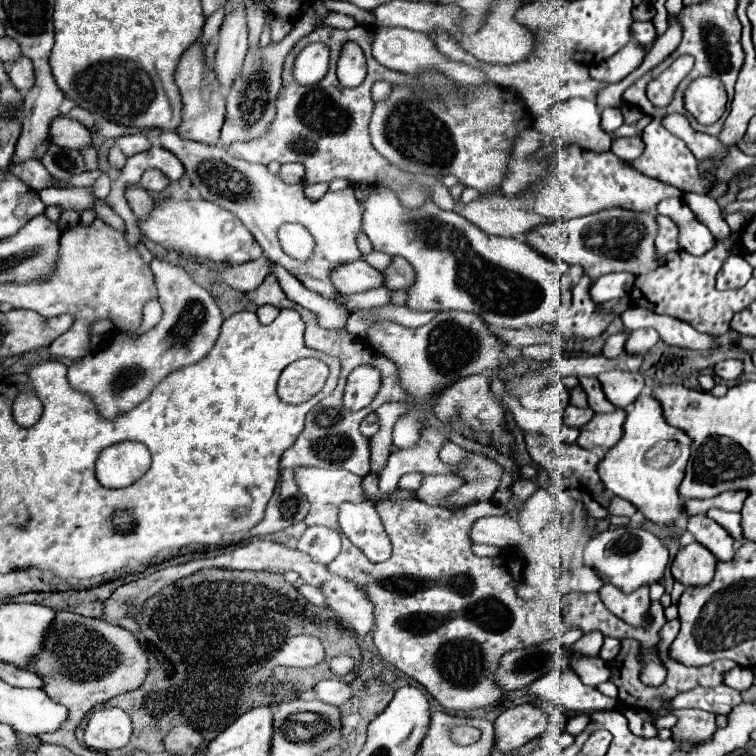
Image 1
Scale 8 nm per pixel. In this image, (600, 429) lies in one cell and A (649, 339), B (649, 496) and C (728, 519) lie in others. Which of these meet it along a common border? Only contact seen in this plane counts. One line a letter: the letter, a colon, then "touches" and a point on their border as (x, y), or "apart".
A: apart
B: touches (620, 436)
C: apart

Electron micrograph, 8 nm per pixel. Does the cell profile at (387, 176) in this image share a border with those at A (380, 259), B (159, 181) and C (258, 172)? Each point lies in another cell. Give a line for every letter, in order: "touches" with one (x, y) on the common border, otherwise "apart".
A: apart
B: apart
C: touches (342, 179)

